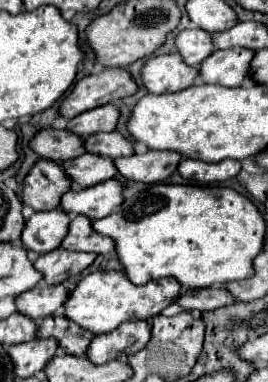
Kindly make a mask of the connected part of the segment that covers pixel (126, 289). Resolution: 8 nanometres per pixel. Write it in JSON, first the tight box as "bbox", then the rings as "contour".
{"bbox":[65,271,181,335],"contour":[[[95,271],[79,281],[79,285],[73,289],[65,303],[65,315],[81,325],[83,329],[101,335],[113,331],[123,321],[131,319],[153,319],[159,315],[167,305],[177,301],[177,295],[181,295],[181,283],[177,279],[155,279],[141,287],[135,283],[129,283],[125,279],[125,273],[121,271]]]}

